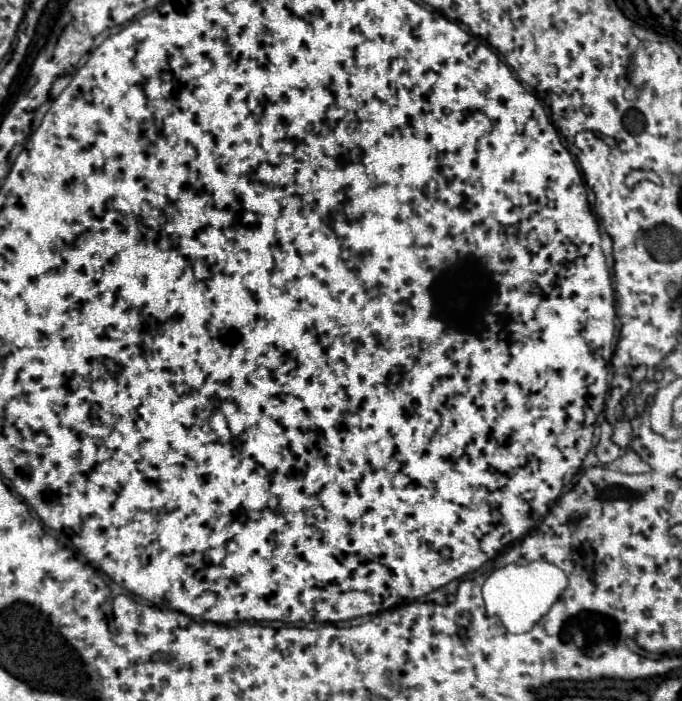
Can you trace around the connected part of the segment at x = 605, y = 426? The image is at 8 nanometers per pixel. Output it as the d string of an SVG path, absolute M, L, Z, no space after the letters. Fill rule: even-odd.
M602 422L602 436L600 436L600 442L598 442L598 446L596 446L596 456L598 456L598 460L602 462L602 464L608 464L608 462L612 462L612 460L616 460L620 454L622 454L622 448L620 446L616 446L614 442L612 442L612 426L610 426L610 422Z

